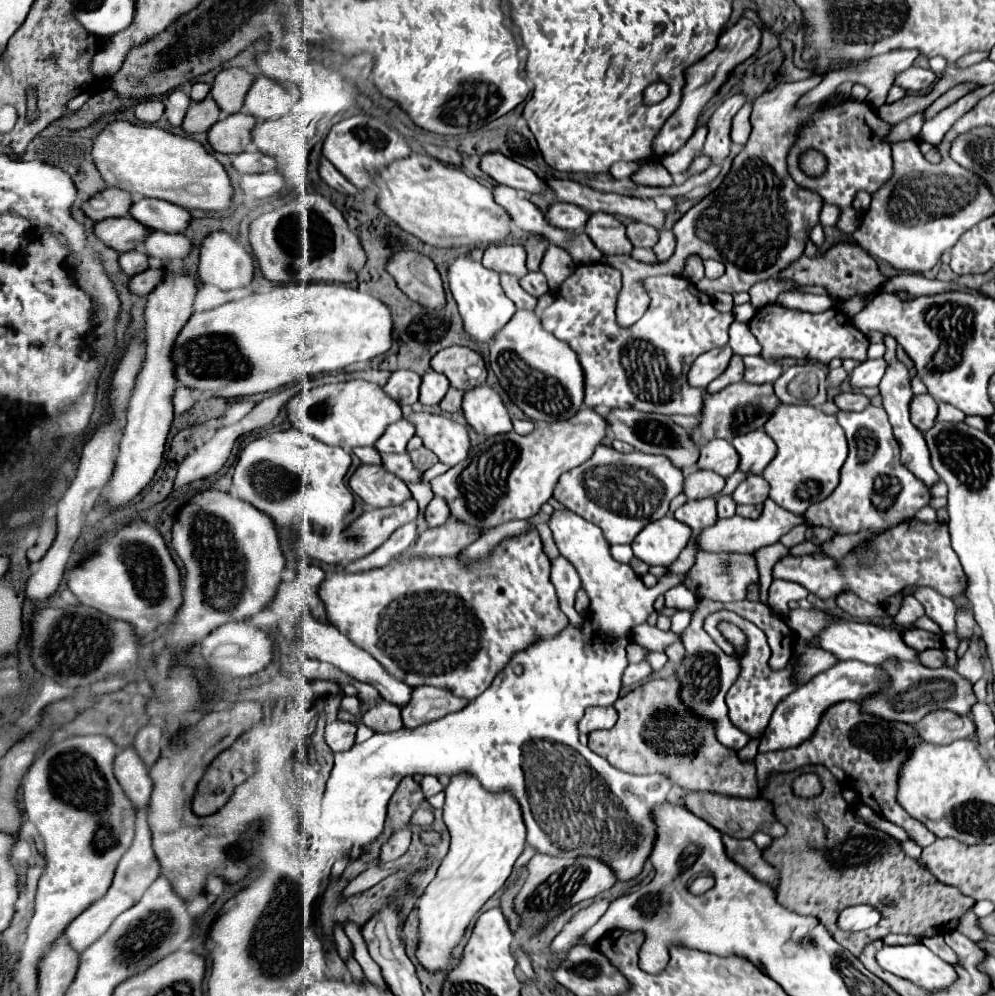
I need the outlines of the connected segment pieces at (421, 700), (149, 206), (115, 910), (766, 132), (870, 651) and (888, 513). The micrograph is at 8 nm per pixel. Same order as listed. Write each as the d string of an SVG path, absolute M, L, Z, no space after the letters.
M418 686L412 688L410 704L401 709L402 721L406 727L416 728L416 724L428 724L436 718L442 718L444 710L448 712L462 710L466 702L470 700L444 692L442 688Z
M154 198L136 200L130 208L130 216L146 228L162 232L182 232L188 228L192 218L184 208Z
M146 808L138 810L138 814L136 814L136 836L134 836L134 842L126 850L126 854L122 856L122 860L120 860L120 864L116 868L112 886L108 888L106 896L102 896L100 900L96 900L96 904L90 904L90 908L86 908L84 912L80 912L80 916L76 916L66 926L64 934L66 934L70 946L74 946L76 952L86 950L94 940L98 940L108 930L108 926L114 922L114 918L118 914L122 914L124 910L128 910L132 904L136 904L138 898L144 894L144 890L158 878L158 874L160 874L160 862L158 862L158 858L156 858L156 854L152 850L152 836L150 836L146 814L148 814Z
M820 76L800 80L800 82L782 82L776 84L768 90L764 90L754 102L752 102L752 114L750 114L750 124L752 124L752 134L748 144L742 148L742 152L734 158L730 172L726 174L724 182L704 200L700 200L696 206L692 206L674 226L674 238L676 238L676 252L666 260L666 262L656 262L656 264L642 264L634 260L632 256L604 256L602 262L618 268L622 272L622 290L618 294L618 324L620 326L632 326L638 318L644 316L650 298L644 288L644 280L648 276L658 276L658 274L676 274L680 276L686 264L688 256L700 256L700 258L714 258L724 262L726 274L724 274L724 292L736 294L736 292L748 292L756 282L768 280L770 276L778 274L786 266L790 266L798 256L802 256L806 242L810 238L810 230L818 224L818 216L822 210L822 198L816 196L814 192L808 192L800 188L790 174L786 172L786 154L790 146L794 144L796 130L802 122L806 122L818 108L796 108L796 100L812 90L814 86L820 84Z
M844 620L844 622L834 622L830 624L818 638L816 642L836 654L840 660L858 660L858 662L864 662L864 664L872 664L872 666L880 666L888 660L898 660L898 662L904 662L904 660L918 660L918 654L914 648L910 648L902 636L894 630L884 630L884 628L878 628L878 626L872 626L872 624L866 624L866 622L856 622L856 620Z
M868 406L862 412L838 412L836 418L846 432L850 454L842 466L836 490L802 514L808 526L830 528L834 534L856 534L862 530L886 532L914 518L920 508L930 504L932 496L926 484L900 462L900 446L892 434L884 408Z

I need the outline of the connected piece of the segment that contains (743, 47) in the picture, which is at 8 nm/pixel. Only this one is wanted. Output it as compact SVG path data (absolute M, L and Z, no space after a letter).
M742 18L718 38L716 50L706 54L702 60L694 62L692 68L686 68L686 84L684 84L684 90L682 90L684 96L682 96L682 102L680 102L680 108L666 120L666 124L662 126L662 130L658 132L658 136L654 140L656 158L664 158L666 154L674 154L676 150L680 150L686 144L686 140L694 134L698 118L704 114L704 108L710 102L710 98L718 94L718 90L730 78L732 70L738 64L742 64L744 60L748 60L750 56L754 56L758 52L760 40L762 40L760 28L752 20Z

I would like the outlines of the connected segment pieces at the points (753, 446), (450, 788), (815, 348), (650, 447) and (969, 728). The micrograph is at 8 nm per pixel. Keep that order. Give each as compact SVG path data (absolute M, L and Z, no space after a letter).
M754 430L748 434L736 436L732 440L732 446L740 456L738 470L748 474L762 474L762 470L770 464L770 460L776 454L774 442L768 438L764 430Z
M470 774L450 776L450 784L444 790L444 824L450 832L450 850L442 860L436 878L426 888L424 896L418 900L418 916L420 916L420 944L418 944L418 960L428 970L442 970L450 964L452 948L462 940L466 926L474 918L474 914L482 908L482 904L504 886L506 878L512 872L512 864L522 854L526 844L526 826L522 822L520 804L510 792L490 792L482 788L482 784Z
M778 304L764 306L756 312L756 316L750 322L752 334L758 338L762 352L760 356L766 360L778 360L778 358L796 358L796 360L816 360L820 364L830 364L830 360L840 358L852 358L858 362L864 362L866 350L868 350L868 338L850 324L850 318L838 310L826 310L820 314L800 312L792 308L784 308Z
M628 408L628 410L610 410L606 414L606 422L610 424L610 432L616 440L632 444L638 452L664 454L678 468L692 466L698 460L698 446L692 442L690 432L686 428L680 428L678 424L674 424L668 416L648 414L648 412L638 412L634 408Z
M934 710L926 714L914 728L916 734L930 744L952 744L954 740L976 736L972 718L958 716L948 710Z

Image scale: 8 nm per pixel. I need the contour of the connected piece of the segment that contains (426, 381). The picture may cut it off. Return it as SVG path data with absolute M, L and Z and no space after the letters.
M428 372L422 376L422 386L420 386L420 404L424 406L436 406L440 404L442 396L448 392L450 384L444 374L438 372Z

